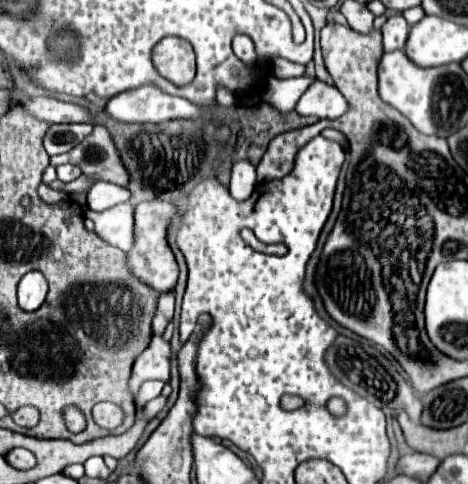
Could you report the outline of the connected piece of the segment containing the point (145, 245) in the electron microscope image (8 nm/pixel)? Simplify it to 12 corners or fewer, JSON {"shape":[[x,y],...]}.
{"shape":[[144,201],[134,211],[128,271],[160,295],[178,265],[166,241],[176,207]]}

